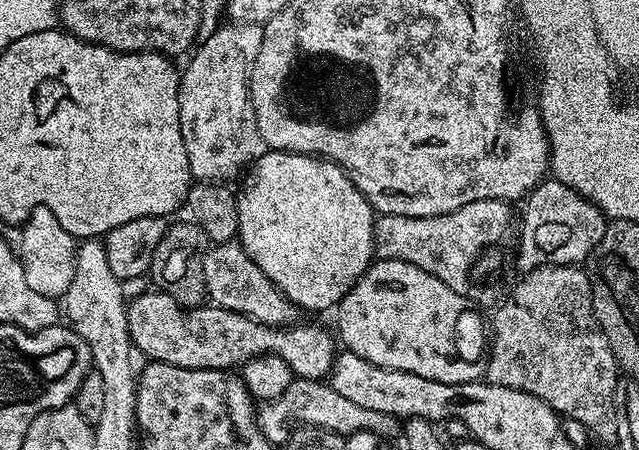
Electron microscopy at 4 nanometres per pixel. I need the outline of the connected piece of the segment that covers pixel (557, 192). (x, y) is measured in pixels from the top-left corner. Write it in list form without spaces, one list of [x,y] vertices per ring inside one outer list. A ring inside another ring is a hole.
[[[556,180],[540,182],[534,190],[530,190],[524,199],[525,227],[521,230],[521,251],[517,254],[517,266],[521,272],[538,270],[541,266],[572,266],[580,263],[588,251],[603,240],[603,232],[607,225],[607,218],[600,207],[593,205],[583,195],[576,194],[570,186]]]

